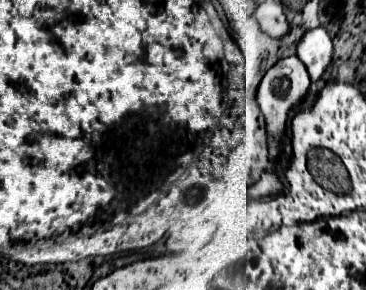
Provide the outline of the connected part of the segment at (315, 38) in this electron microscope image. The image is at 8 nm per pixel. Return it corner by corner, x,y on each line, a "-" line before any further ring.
322,26
310,30
300,40
296,56
306,66
308,74
310,74
310,80
318,82
332,62
332,40
330,40
328,32

